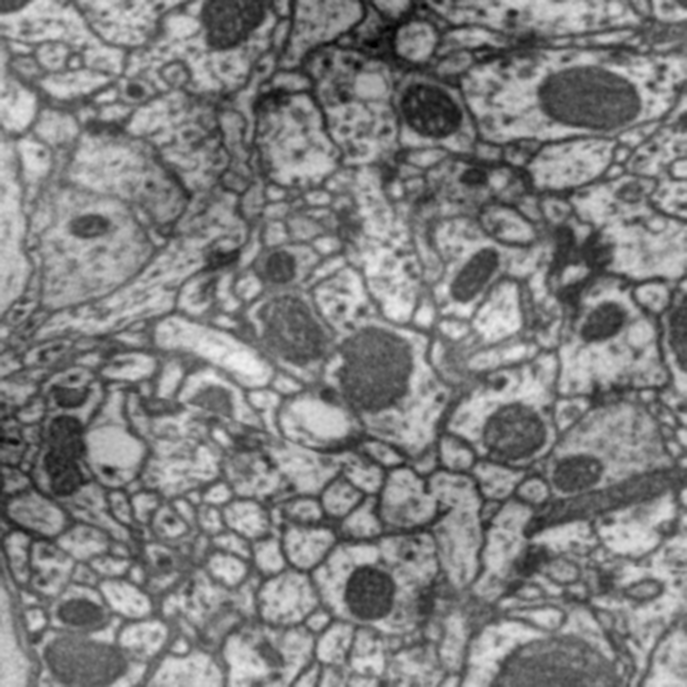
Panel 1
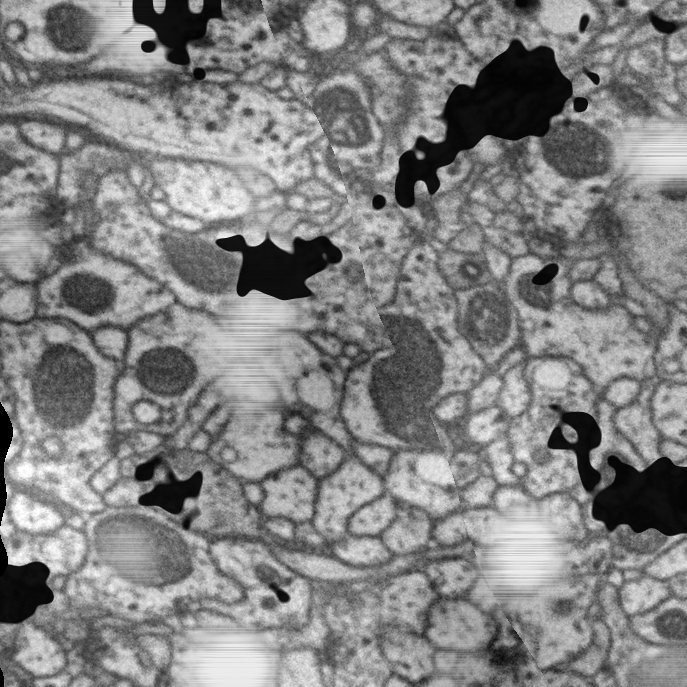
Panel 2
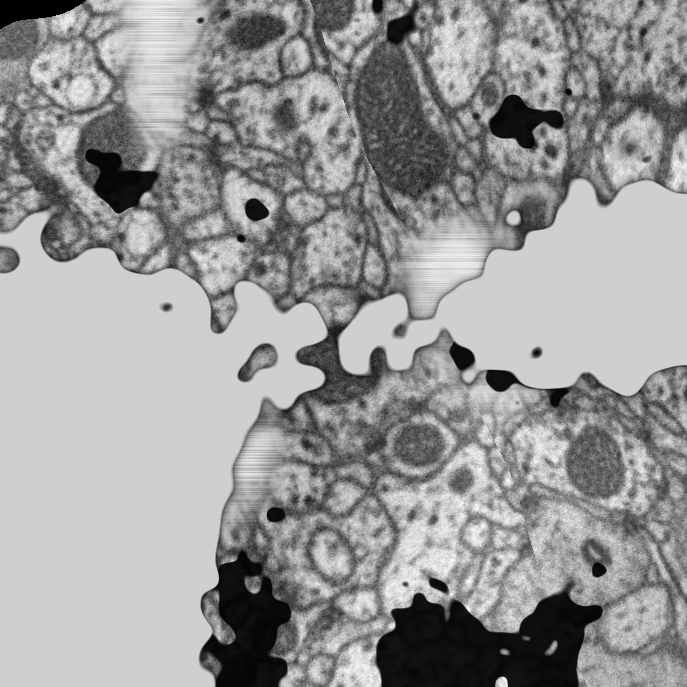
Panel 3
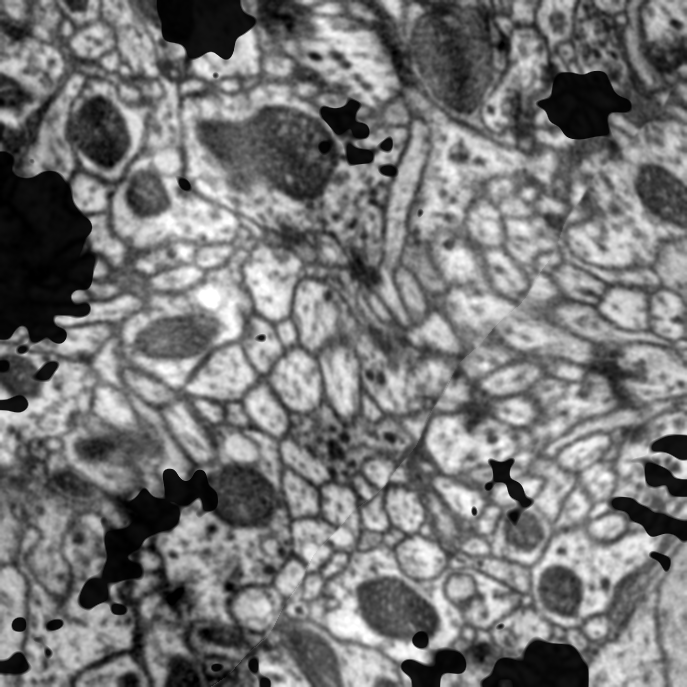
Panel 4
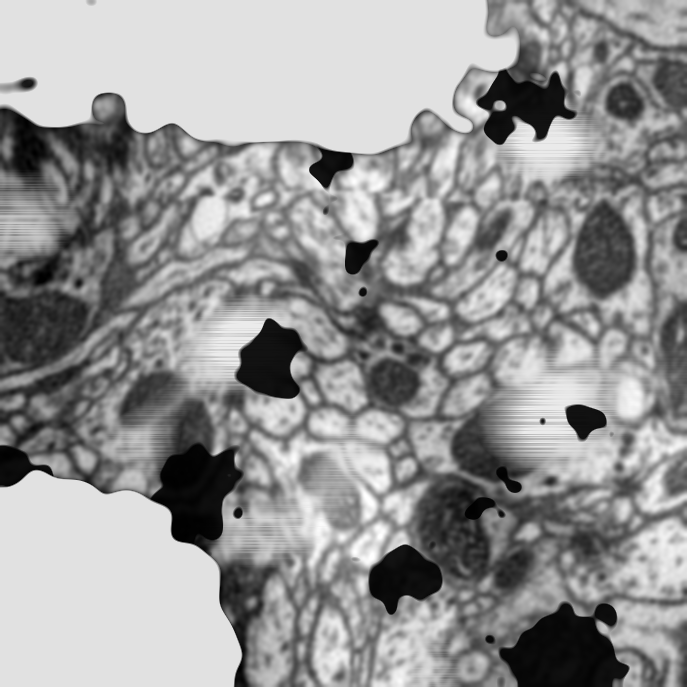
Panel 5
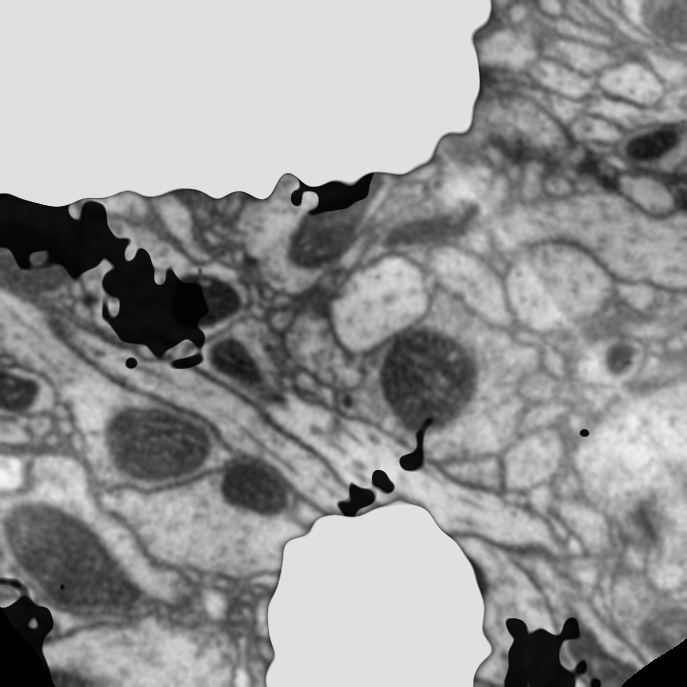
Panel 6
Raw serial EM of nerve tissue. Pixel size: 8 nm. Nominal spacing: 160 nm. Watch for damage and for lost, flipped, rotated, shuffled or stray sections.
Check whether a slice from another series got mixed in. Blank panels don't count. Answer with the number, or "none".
6

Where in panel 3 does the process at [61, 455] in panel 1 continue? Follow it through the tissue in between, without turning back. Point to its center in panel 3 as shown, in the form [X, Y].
[331, 634]

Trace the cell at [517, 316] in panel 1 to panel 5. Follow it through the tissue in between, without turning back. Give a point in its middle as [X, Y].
[274, 406]

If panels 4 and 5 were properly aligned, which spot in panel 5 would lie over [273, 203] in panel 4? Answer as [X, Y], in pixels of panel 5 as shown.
[207, 411]

